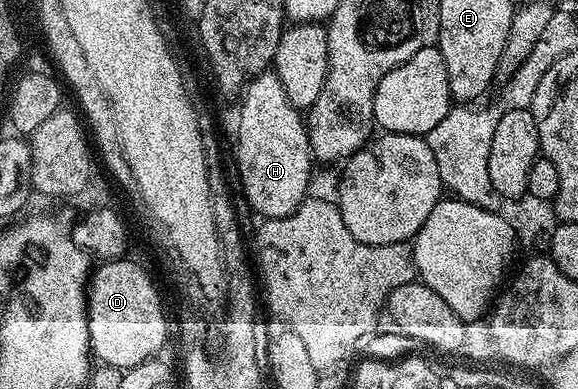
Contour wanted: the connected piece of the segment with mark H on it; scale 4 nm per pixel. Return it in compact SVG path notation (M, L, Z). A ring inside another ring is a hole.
M273 72L255 74L247 81L241 95L242 107L238 110L238 178L242 181L242 194L246 202L262 214L263 219L284 218L297 211L308 197L310 186L310 141L303 115L288 100L280 80Z

